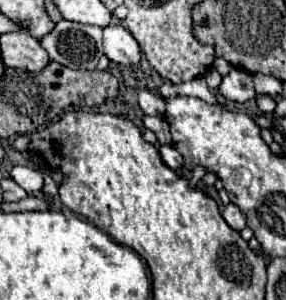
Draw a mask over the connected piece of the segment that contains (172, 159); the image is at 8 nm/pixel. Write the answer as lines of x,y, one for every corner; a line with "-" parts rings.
158,146
158,150
160,150
160,156
168,168
178,170
184,166
184,158
180,158
180,152
174,146

